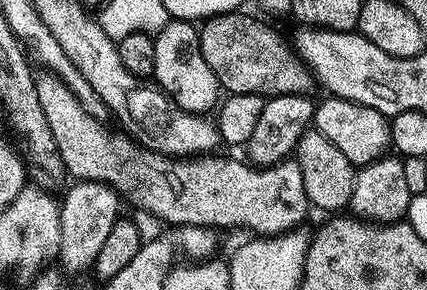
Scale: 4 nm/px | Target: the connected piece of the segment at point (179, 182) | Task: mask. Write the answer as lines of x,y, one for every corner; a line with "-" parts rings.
60,78
37,79
36,90
38,102
42,102
42,111
46,113
46,122
50,125
50,134
54,134
54,146
58,146
58,154
62,154
64,169
69,177
77,181
96,180
100,184
108,184
117,196
127,203
129,200
133,209
148,211
157,221
165,220
168,224
176,224
175,226
245,224
246,227
253,228
256,231
253,233
256,234
279,234
295,229
299,225
296,223
310,212
308,195
302,186
302,172
295,159
289,158
267,166
249,166
243,159
227,160
224,156
218,156
219,154
173,158
145,148
131,135
111,136
107,126
80,105
83,104
81,97
74,95

